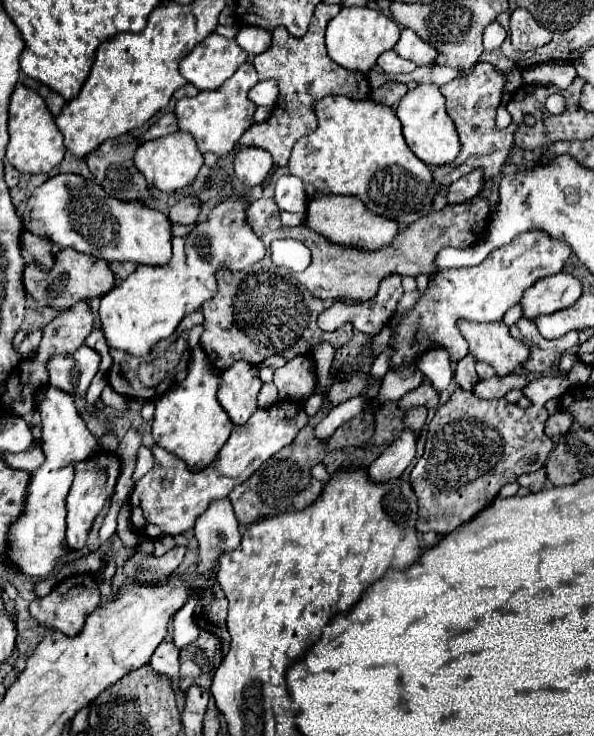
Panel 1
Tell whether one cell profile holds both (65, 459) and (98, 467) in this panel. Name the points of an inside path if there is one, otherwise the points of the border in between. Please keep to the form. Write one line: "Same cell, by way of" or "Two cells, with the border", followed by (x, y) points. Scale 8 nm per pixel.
Two cells, with the border (67, 542), (65, 536), (67, 529), (65, 502), (73, 483), (75, 466), (79, 462), (86, 461), (87, 458), (94, 458), (95, 454), (102, 453)

